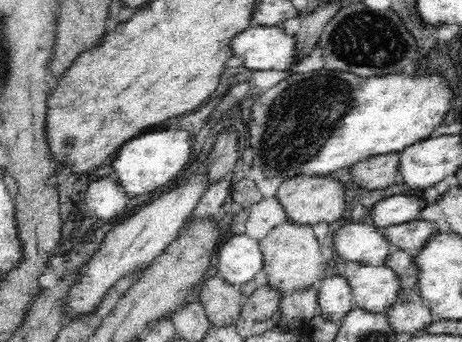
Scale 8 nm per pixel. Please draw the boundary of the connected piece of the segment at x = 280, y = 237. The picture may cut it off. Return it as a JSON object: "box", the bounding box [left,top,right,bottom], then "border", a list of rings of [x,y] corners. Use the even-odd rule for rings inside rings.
{"box":[260,220,331,292],"border":[[[287,220],[274,226],[267,237],[260,241],[260,248],[265,258],[264,271],[269,275],[268,284],[283,292],[310,286],[321,278],[325,268],[331,263],[328,252],[317,241],[317,236],[309,224]]]}

